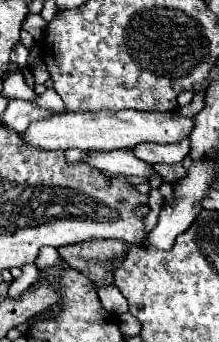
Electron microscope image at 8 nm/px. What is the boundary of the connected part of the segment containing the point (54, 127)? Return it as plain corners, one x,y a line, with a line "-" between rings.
120,110
120,112
62,112
46,120
32,122
24,140
42,150
68,150
80,148
88,150
122,150
132,148
142,142
158,142
158,144
174,144
182,138
188,138
194,128
194,118
184,118
176,110
174,112
136,112
136,110

